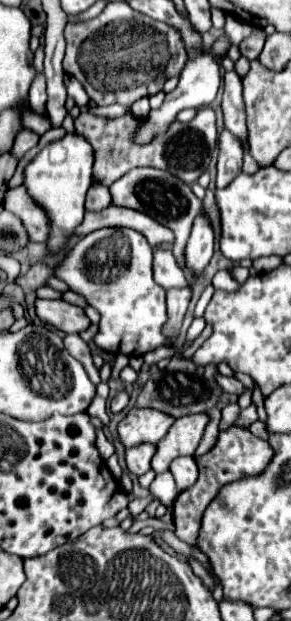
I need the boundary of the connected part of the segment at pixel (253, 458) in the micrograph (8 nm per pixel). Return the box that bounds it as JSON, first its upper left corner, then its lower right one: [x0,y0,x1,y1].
[173,426,275,548]

